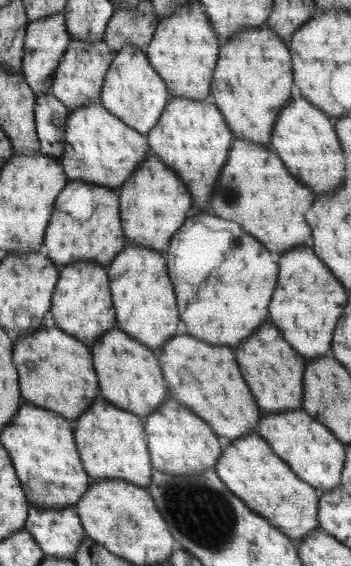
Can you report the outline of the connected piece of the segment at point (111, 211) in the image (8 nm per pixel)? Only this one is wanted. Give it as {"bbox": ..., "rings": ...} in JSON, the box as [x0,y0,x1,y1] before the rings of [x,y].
{"bbox":[43,180,127,268],"rings":[[[69,180],[55,199],[55,208],[53,208],[49,223],[45,227],[43,246],[47,248],[46,256],[49,257],[49,260],[53,261],[57,268],[75,261],[93,261],[93,263],[106,268],[113,261],[113,257],[127,244],[123,231],[121,231],[117,191],[104,186],[99,187],[89,183],[87,185],[89,185],[89,190],[87,190],[89,198],[95,200],[95,202],[97,200],[101,202],[101,206],[93,206],[91,208],[91,214],[87,216],[87,220],[73,218],[67,210],[63,210],[65,208],[63,204],[67,204],[67,200],[73,194],[73,190],[79,188],[79,180]]]}

